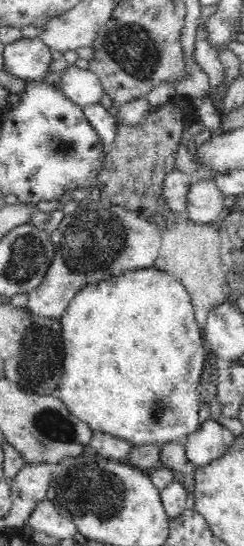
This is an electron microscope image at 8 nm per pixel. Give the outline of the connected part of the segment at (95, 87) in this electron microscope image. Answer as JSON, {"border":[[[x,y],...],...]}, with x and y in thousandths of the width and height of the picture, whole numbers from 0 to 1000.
{"border":[[[287,119],[242,147],[258,170],[324,194],[373,194],[430,176],[414,145],[357,128]]]}

